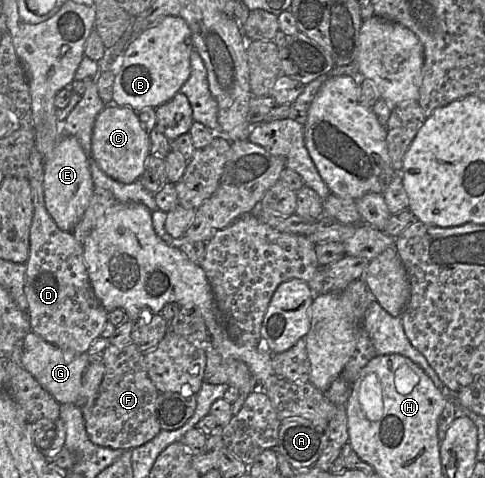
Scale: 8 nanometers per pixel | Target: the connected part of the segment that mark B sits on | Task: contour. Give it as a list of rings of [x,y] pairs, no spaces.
[[[166,16],[144,30],[128,44],[113,68],[113,104],[129,106],[140,112],[145,108],[157,108],[171,100],[190,76],[190,55],[193,49],[191,30],[179,16]]]

